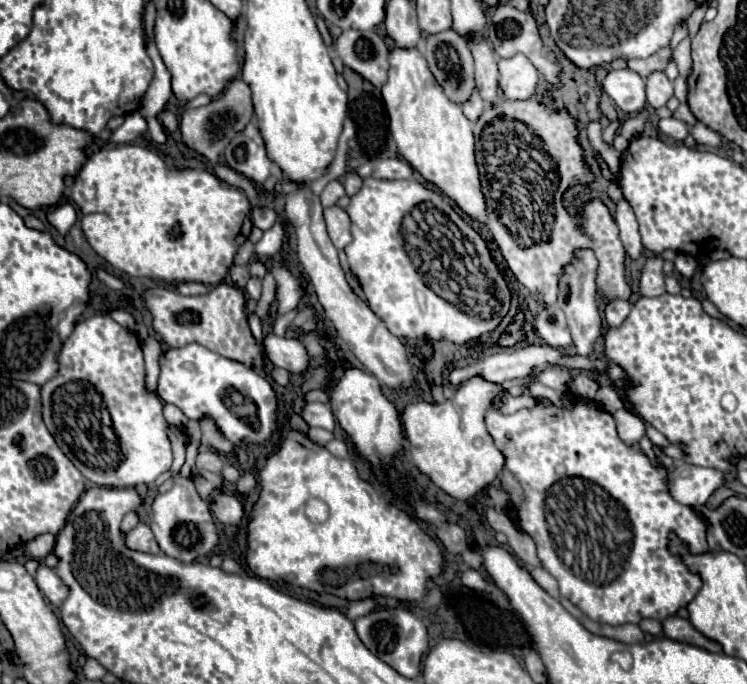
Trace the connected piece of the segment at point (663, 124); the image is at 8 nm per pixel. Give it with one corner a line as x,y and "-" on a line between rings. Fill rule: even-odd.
661,118
657,126
665,136
675,138
675,140
683,140
689,134
689,126
681,120
675,120
675,118

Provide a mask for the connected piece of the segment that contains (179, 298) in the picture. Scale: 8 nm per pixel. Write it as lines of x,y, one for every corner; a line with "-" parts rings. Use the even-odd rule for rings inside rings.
219,284
205,296
183,296
167,288
151,288
143,294
145,306
153,316
153,330
171,348
197,342
225,358
245,366
263,368
263,348
255,344
245,314
245,294
233,284

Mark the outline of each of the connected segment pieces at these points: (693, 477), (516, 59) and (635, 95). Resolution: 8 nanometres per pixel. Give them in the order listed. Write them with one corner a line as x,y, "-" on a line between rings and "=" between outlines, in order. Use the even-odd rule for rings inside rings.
679,462
669,474
669,494
691,508
699,508
723,484
723,474
713,468
701,468
=
521,54
499,60
499,86
507,100
527,100
535,94
539,74
535,66
=
627,68
611,70
603,78
603,92
623,112
639,112
645,106
645,80

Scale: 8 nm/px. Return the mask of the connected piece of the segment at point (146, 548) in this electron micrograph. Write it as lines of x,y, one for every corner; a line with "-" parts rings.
137,524
127,536
125,536
125,546
137,552
147,552
147,554
159,554
159,546
153,538
153,532
147,524

